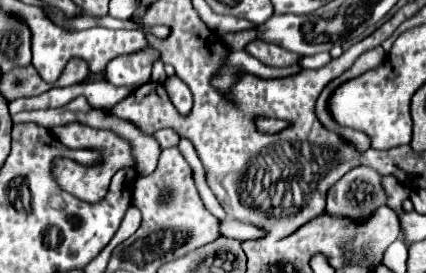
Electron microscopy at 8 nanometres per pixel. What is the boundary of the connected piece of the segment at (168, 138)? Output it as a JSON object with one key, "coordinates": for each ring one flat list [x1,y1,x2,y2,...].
{"coordinates":[[169,128,159,130,159,132,155,134,155,138,159,140,161,148,171,148,171,146,177,146,177,144,179,144,179,136,177,136,177,132,175,132,175,130,169,130]]}

